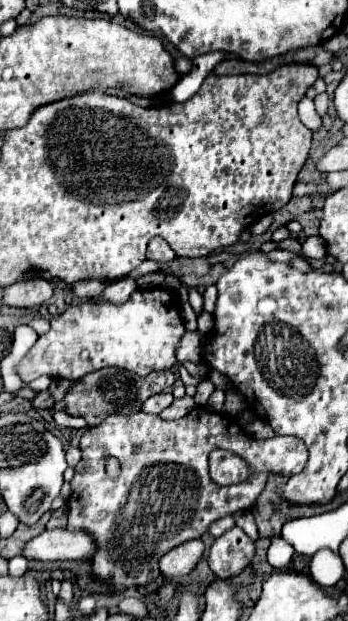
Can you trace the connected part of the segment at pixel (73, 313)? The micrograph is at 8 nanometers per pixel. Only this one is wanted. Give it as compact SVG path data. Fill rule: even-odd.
M140 288L136 290L126 304L114 306L108 302L92 304L92 300L72 304L68 306L60 316L52 318L52 328L38 338L34 348L24 356L24 360L18 366L18 372L22 380L34 380L38 376L52 376L58 380L80 380L84 374L116 366L130 372L136 372L140 376L148 376L154 370L170 370L176 364L176 348L178 342L186 330L182 324L182 318L178 309L181 309L179 300L174 298L175 293L164 292L160 288Z

